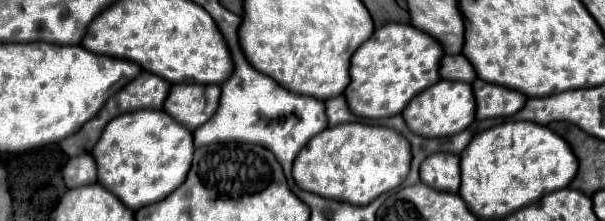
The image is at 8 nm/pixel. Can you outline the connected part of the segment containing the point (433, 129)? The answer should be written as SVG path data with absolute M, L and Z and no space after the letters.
M441 79L435 87L419 93L403 111L405 123L423 137L449 137L465 131L475 121L475 95L469 83L451 83Z

